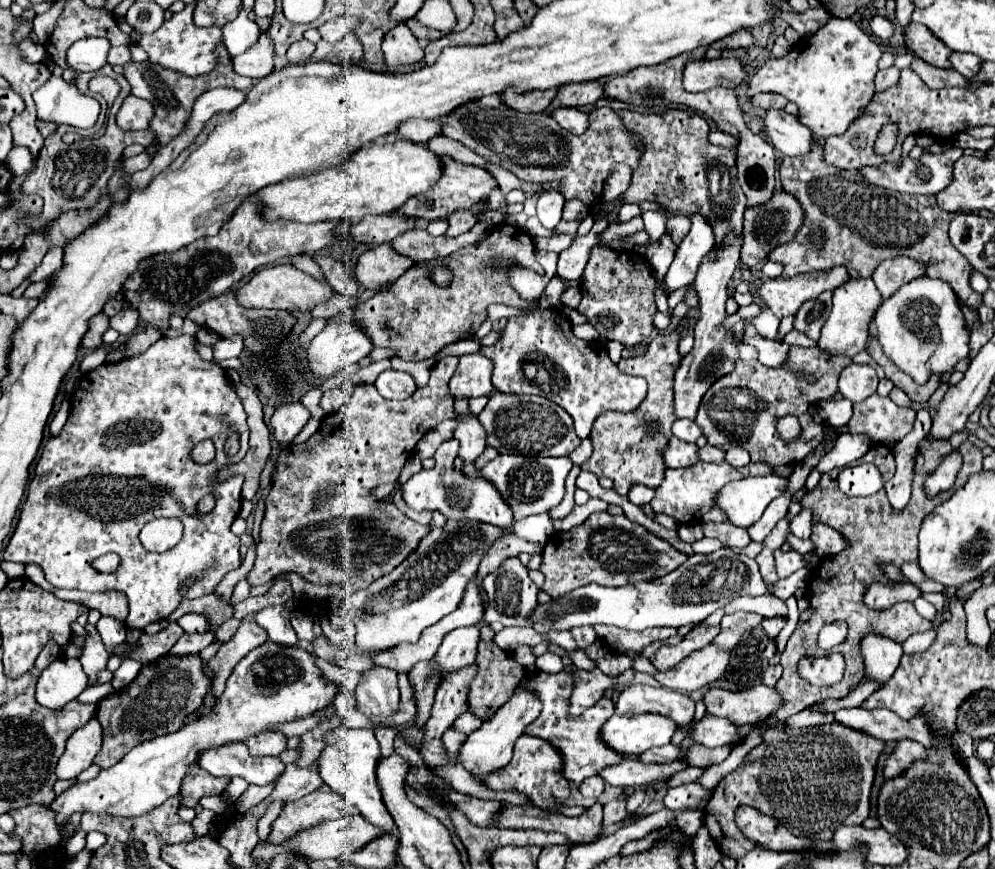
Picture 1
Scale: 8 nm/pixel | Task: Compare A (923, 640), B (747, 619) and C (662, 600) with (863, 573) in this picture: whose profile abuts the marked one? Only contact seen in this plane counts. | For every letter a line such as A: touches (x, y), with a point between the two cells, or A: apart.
A: touches (916, 633)
B: apart
C: touches (809, 577)

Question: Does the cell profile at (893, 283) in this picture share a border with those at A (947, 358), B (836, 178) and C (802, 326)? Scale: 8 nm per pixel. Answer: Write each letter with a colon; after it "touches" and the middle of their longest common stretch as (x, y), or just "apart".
A: touches (902, 285)
B: touches (899, 256)
C: apart

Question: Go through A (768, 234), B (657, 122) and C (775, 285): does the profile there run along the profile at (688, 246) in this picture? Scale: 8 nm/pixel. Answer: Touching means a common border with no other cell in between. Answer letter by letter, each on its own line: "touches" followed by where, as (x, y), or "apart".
A: apart
B: touches (708, 226)
C: apart

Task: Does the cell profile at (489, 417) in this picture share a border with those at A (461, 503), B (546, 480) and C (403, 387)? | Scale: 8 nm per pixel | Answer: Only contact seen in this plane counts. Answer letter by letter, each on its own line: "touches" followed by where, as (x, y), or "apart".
A: apart
B: touches (515, 454)
C: apart

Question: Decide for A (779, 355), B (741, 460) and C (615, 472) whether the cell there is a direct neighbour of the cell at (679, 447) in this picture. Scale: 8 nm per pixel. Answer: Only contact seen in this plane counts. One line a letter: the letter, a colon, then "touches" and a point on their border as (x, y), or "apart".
A: apart
B: apart
C: touches (660, 453)

